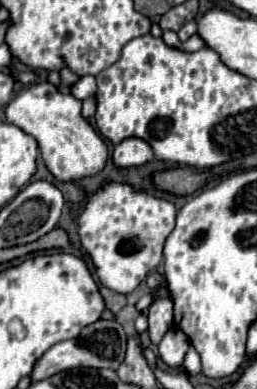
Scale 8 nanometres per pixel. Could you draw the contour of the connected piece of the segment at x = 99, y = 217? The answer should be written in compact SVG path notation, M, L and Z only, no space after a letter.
M105 182L95 192L89 192L81 214L77 216L77 222L79 222L81 246L85 248L95 266L97 280L113 292L121 294L133 292L139 286L139 282L143 282L159 266L163 258L163 244L175 226L175 214L177 210L173 202L147 194L145 190L135 190L131 184Z

